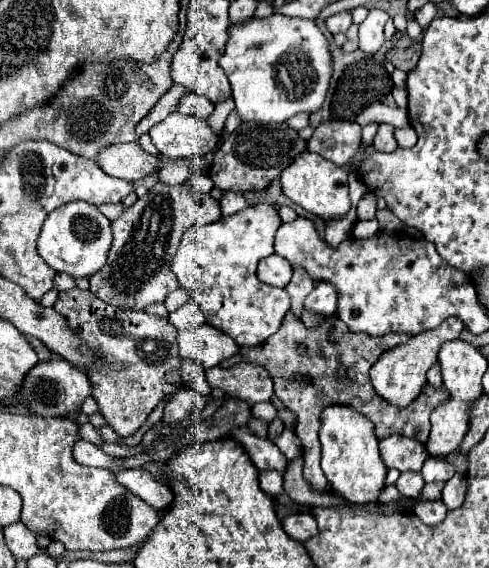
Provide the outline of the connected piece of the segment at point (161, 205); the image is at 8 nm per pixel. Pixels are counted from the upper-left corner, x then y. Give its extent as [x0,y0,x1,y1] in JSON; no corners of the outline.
[90,182,220,310]

